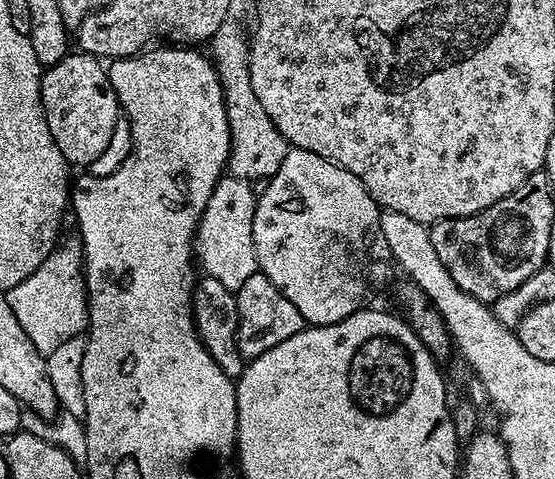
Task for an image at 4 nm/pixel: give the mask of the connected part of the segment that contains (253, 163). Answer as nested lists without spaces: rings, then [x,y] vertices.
[[[226,22],[212,35],[210,41],[210,59],[216,66],[216,74],[220,85],[224,88],[224,104],[228,108],[228,126],[232,131],[232,153],[228,155],[227,171],[239,180],[249,182],[263,181],[273,176],[282,166],[282,158],[286,158],[290,147],[284,135],[270,122],[266,110],[262,110],[262,102],[254,94],[254,86],[250,86],[250,70],[248,69],[249,41],[240,33],[240,28],[233,22]]]

